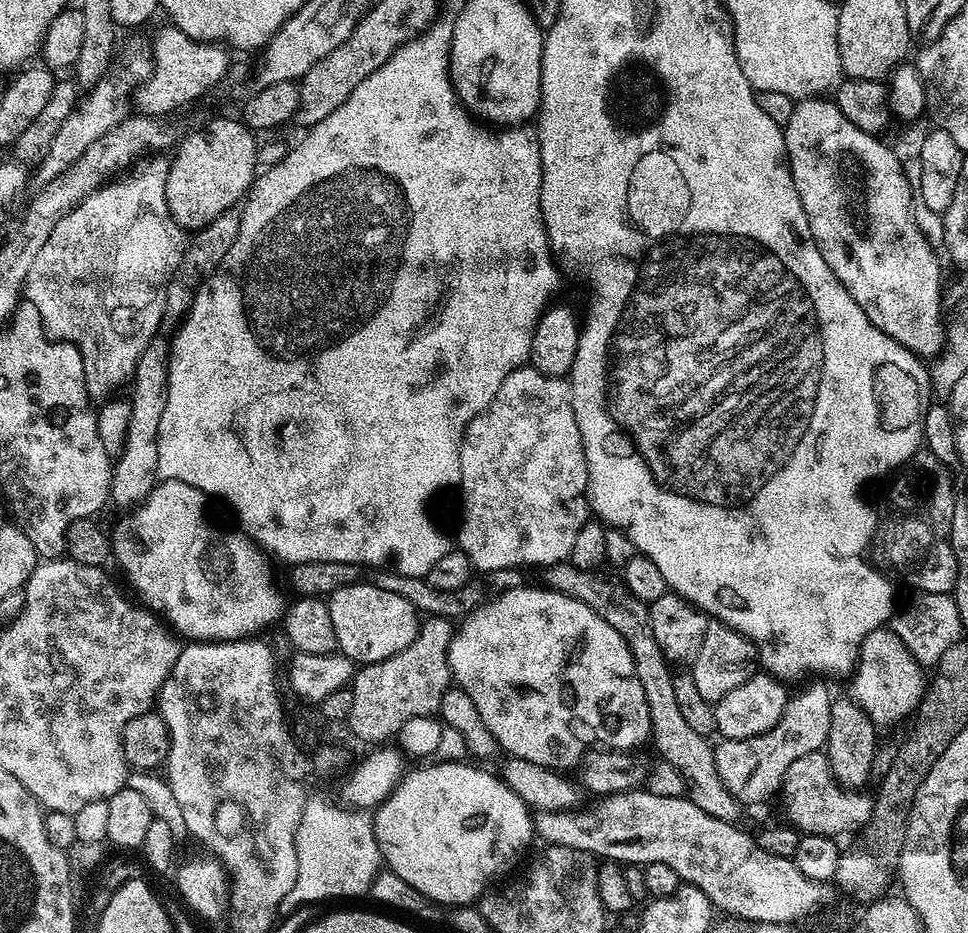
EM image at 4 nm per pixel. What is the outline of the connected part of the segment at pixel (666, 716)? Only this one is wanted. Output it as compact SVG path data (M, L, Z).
M634 594L628 595L628 600L624 600L624 608L612 608L612 620L610 626L622 634L622 638L628 644L644 644L644 648L635 648L632 651L634 658L634 670L638 682L642 682L642 690L646 694L646 706L650 710L650 722L652 723L651 743L656 743L656 748L660 751L660 758L665 764L672 764L680 771L685 781L690 785L690 798L706 814L718 818L722 822L736 824L739 821L742 805L739 800L735 800L728 792L728 788L718 778L716 763L713 756L713 745L705 737L700 736L696 731L682 719L682 714L678 707L678 701L674 698L674 675L670 667L669 660L664 657L662 650L658 646L658 638L654 638L654 630L650 630L650 614L648 605L643 604Z

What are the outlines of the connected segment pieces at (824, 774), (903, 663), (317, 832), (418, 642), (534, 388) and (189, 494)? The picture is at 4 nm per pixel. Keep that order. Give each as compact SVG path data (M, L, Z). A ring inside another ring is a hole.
M824 750L806 754L806 758L798 758L798 762L786 770L783 792L784 808L788 811L787 823L810 836L840 838L843 832L863 829L872 816L873 797L869 793L867 796L867 791L841 786L830 770L828 754Z
M885 626L866 634L866 638L860 643L858 649L858 659L854 669L856 677L852 680L851 699L857 701L860 709L871 718L873 724L883 726L883 724L896 724L903 716L911 717L920 706L920 701L924 699L926 691L926 672L920 663L906 650L906 645L898 634L894 634L891 627Z
M320 798L307 799L302 812L302 820L295 835L295 850L298 854L298 878L294 889L290 890L280 903L283 913L290 913L295 908L315 904L330 898L350 898L369 893L373 880L381 871L383 856L380 855L380 844L373 830L374 814L369 809L353 809L330 804Z
M428 616L421 623L414 642L398 654L382 662L365 664L352 678L354 706L347 720L351 735L365 740L368 746L380 746L399 733L410 718L435 717L440 710L442 696L453 683L448 665L448 647L452 641L454 624L447 616Z
M531 366L515 368L502 382L502 390L490 402L488 409L478 414L464 432L462 446L460 447L460 525L454 532L454 540L460 551L464 552L472 563L473 569L480 574L491 574L503 568L523 569L524 564L542 564L541 566L555 566L565 563L574 550L574 538L578 538L578 530L588 523L590 516L587 511L575 512L572 507L576 500L583 501L588 491L588 463L582 446L582 434L578 430L578 422L574 418L572 405L572 386L567 379L558 376L547 376Z
M161 479L156 487L152 489L151 494L127 514L121 515L124 517L117 522L116 529L111 529L112 556L114 560L120 563L121 570L128 575L129 582L136 587L137 594L135 593L135 595L139 597L147 607L151 608L153 612L162 614L163 619L167 621L185 641L243 640L245 638L255 637L257 634L260 634L263 628L270 627L275 620L277 623L286 611L286 599L284 600L283 594L276 589L276 584L272 581L273 561L269 559L264 549L261 548L260 545L255 544L243 531L219 532L214 525L208 524L208 503L210 503L209 497L202 490L198 490L194 486L190 486L181 480Z

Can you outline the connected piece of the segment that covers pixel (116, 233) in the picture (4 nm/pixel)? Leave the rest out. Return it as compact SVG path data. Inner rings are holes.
M167 159L152 160L141 172L133 171L128 174L133 174L133 176L128 176L125 180L120 180L121 178L113 179L111 182L97 188L96 191L91 192L86 199L81 200L76 207L71 208L61 218L58 226L54 226L54 230L50 230L50 238L46 238L42 251L34 257L34 263L30 265L30 271L26 274L26 282L22 293L23 299L25 301L29 300L36 307L34 309L35 315L38 317L45 333L51 339L65 340L67 344L73 344L80 351L84 377L86 378L86 390L89 397L96 402L107 401L113 394L119 393L116 391L124 383L127 385L133 379L139 358L157 339L156 331L159 330L160 323L166 320L165 308L167 306L168 283L173 279L174 269L178 264L175 240L178 225L176 219L170 214L170 206L167 202L168 165L169 161Z

